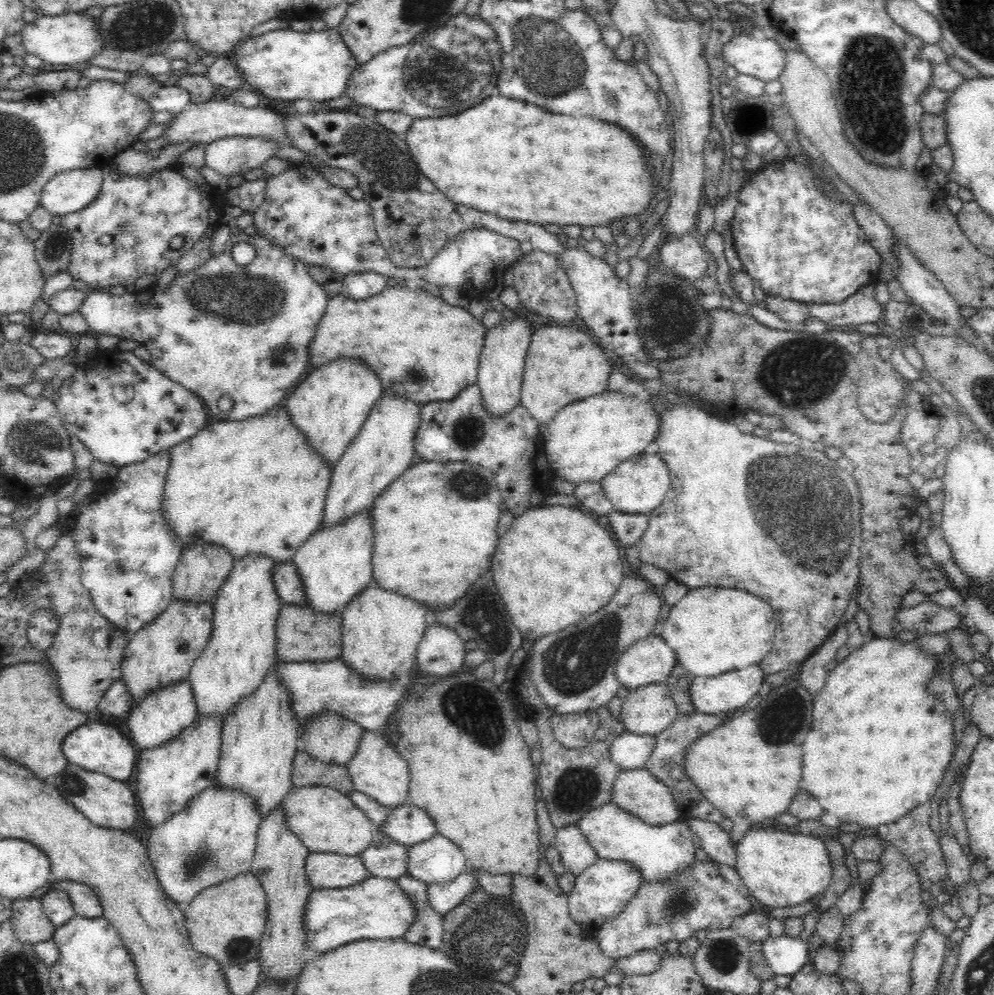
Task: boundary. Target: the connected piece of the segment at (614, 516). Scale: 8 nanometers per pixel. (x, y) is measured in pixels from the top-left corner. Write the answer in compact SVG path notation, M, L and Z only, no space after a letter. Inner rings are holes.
M617 510L609 512L606 521L609 522L612 532L616 536L615 542L620 548L632 546L640 540L648 526L649 515L649 513L626 514Z

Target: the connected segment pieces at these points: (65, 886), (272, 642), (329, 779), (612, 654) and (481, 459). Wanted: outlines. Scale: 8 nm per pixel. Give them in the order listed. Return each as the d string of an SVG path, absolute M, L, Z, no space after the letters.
M54 881L48 890L62 890L68 894L70 901L73 902L73 909L76 915L86 918L102 917L102 905L100 899L94 891L86 884L74 881Z
M250 555L234 561L234 566L213 602L212 632L202 654L194 661L189 672L190 691L195 699L198 718L217 718L224 728L228 716L246 700L247 696L253 695L262 684L266 674L277 662L275 656L276 646L276 618L283 606L282 599L276 592L272 582L272 570L278 562L270 557Z
M296 750L294 754L291 781L294 788L312 785L327 786L345 795L354 791L347 767L326 764L316 760L304 750Z
M630 572L624 575L619 589L610 599L610 602L598 612L582 620L580 624L574 624L558 634L550 634L544 638L538 638L531 647L525 662L534 688L542 697L543 703L555 714L568 715L590 710L598 710L607 705L618 692L620 683L616 679L617 656L622 654L637 640L644 639L652 632L653 625L658 622L660 616L660 598L654 591L655 587L641 575Z
M476 383L466 385L452 400L434 401L420 406L420 420L414 432L414 450L417 458L426 461L454 462L462 461L480 465L489 470L496 481L501 500L508 507L507 510L518 516L530 508L543 506L545 496L551 490L549 484L553 474L548 467L548 459L543 451L543 439L538 434L538 421L528 415L520 402L512 411L503 417L492 417L486 409L482 409L480 387Z

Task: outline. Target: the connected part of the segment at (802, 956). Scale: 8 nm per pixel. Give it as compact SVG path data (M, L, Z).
M772 935L762 941L762 954L773 975L793 976L809 961L811 953L800 937Z

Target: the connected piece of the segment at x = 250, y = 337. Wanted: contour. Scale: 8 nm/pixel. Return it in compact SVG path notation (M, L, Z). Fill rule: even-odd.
M242 232L234 234L224 252L212 256L200 268L183 275L177 274L168 290L162 290L154 284L148 289L122 296L112 296L108 290L88 291L79 311L89 330L132 339L139 346L144 346L150 353L149 364L202 399L214 416L222 420L241 421L284 405L288 394L310 371L308 344L310 338L314 338L318 320L322 318L331 297L310 276L308 267L303 261L285 254L281 247L270 240ZM241 242L251 244L257 252L257 257L249 266L238 266L231 256L232 246ZM262 346L264 350L274 350L274 364L246 364L260 360ZM222 397L232 401L232 409L226 412L218 409L218 400Z

